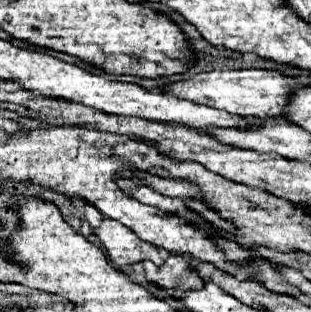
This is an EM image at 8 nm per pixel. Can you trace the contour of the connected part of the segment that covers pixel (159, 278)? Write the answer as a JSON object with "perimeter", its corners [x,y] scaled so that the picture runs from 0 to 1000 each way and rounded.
{"perimeter":[[[547,814],[521,853],[502,853],[482,833],[463,833],[457,846],[469,859],[469,891],[502,917],[579,923],[579,929],[617,929],[656,917],[656,897],[637,885],[637,872],[611,865],[611,827],[585,814]]]}

